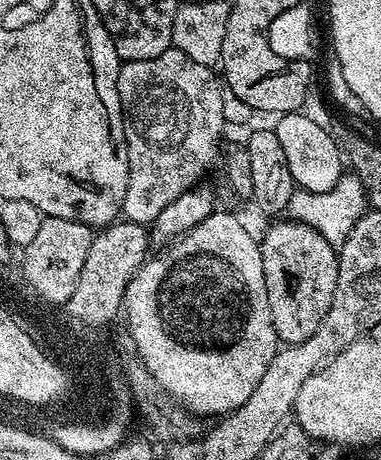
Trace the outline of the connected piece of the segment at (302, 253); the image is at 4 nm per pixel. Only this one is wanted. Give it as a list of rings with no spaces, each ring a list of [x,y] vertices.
[[[278,219],[274,226],[260,237],[262,246],[262,266],[268,287],[268,311],[272,311],[272,327],[276,327],[276,335],[283,346],[304,343],[316,332],[316,327],[328,315],[328,307],[332,307],[332,295],[336,295],[336,279],[338,278],[338,253],[335,246],[320,235],[312,227],[302,221]]]

